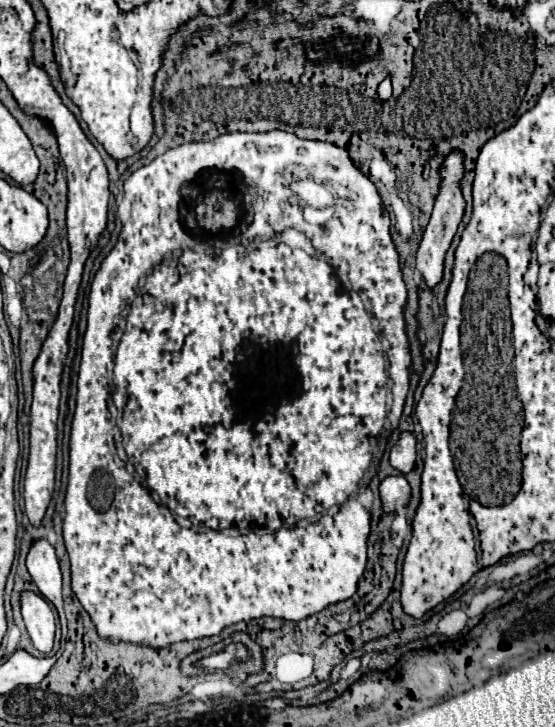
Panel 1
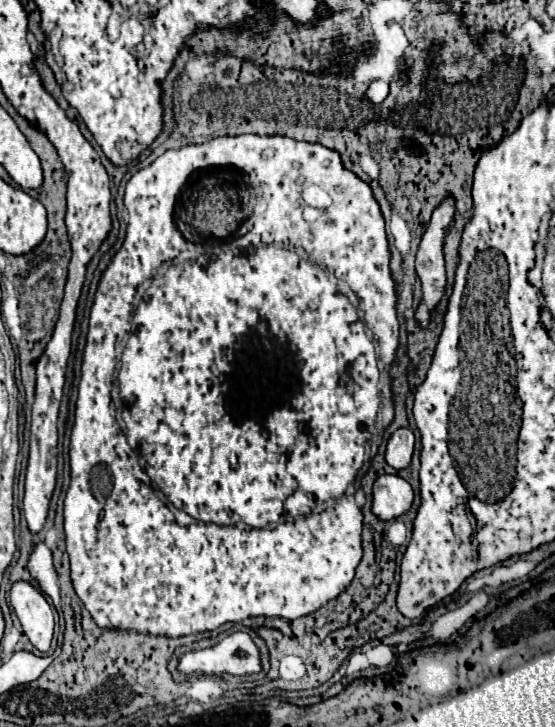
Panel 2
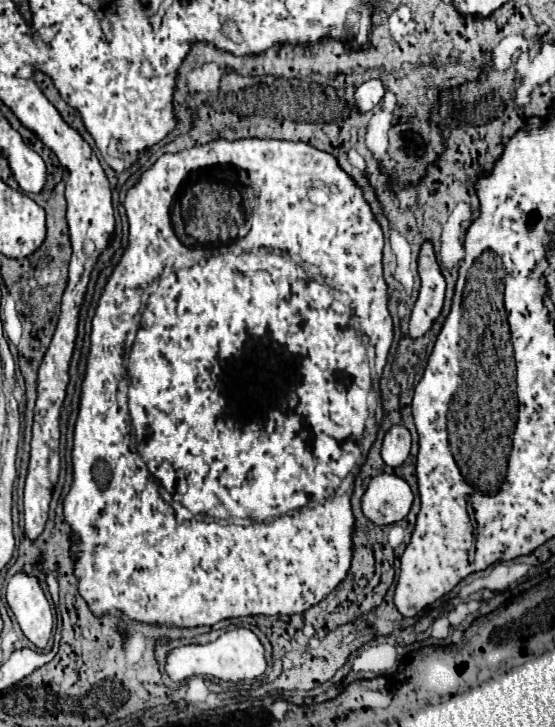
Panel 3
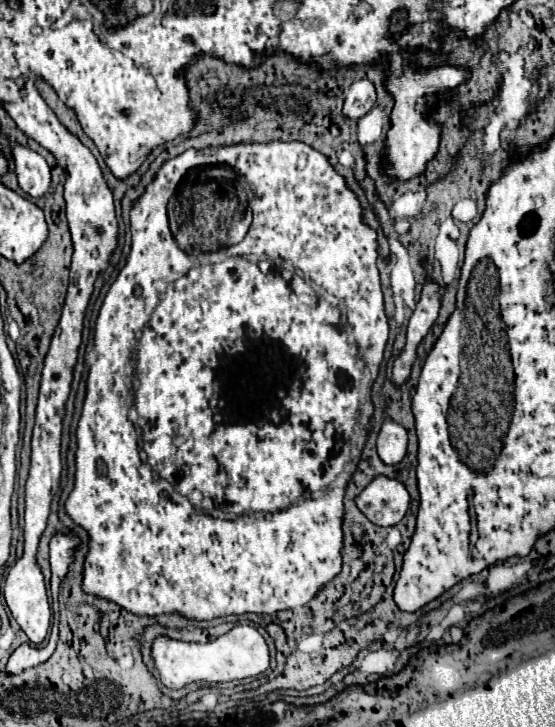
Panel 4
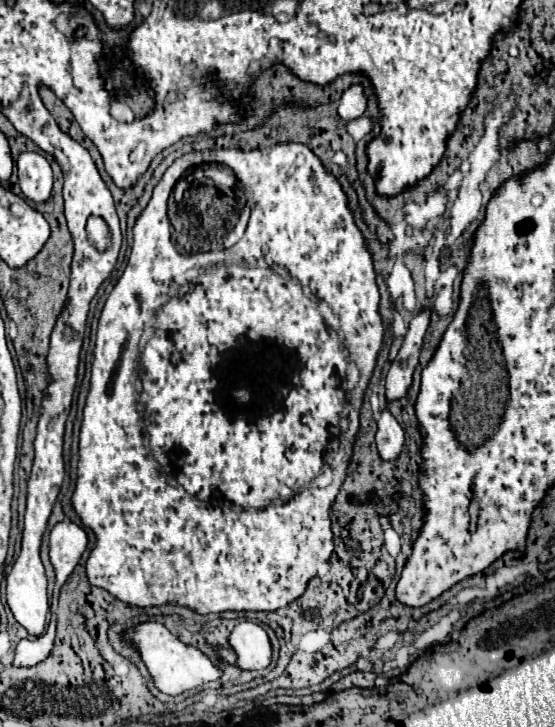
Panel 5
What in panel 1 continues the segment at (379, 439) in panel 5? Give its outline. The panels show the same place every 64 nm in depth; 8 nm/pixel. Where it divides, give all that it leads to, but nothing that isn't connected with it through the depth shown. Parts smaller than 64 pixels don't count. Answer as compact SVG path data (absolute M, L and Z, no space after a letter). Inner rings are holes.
M404 432L390 452L390 464L396 470L400 470L400 474L406 476L408 472L412 472L414 462L416 462L416 440L410 432Z

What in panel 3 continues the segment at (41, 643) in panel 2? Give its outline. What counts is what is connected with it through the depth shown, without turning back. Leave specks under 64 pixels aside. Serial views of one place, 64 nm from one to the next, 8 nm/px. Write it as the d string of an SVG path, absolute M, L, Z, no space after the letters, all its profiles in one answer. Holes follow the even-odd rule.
M16 574L8 582L6 600L8 600L8 606L12 608L24 636L34 646L46 648L46 644L52 636L54 616L52 616L52 608L46 600L38 580L28 578L26 574Z

